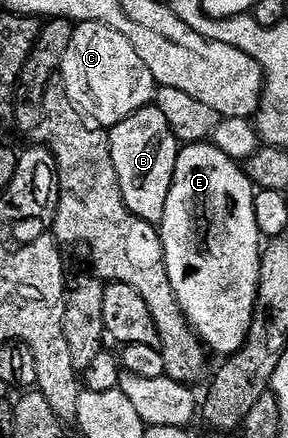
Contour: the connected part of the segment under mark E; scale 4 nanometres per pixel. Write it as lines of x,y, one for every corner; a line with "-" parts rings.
187,143
180,148
173,183
169,187
169,199
165,199
165,215
157,228
175,300
186,313
188,324
212,354
230,355
238,351
247,341
251,325
255,322
263,259
255,210
256,192
256,186
247,176
244,166
225,155
225,151
213,143

